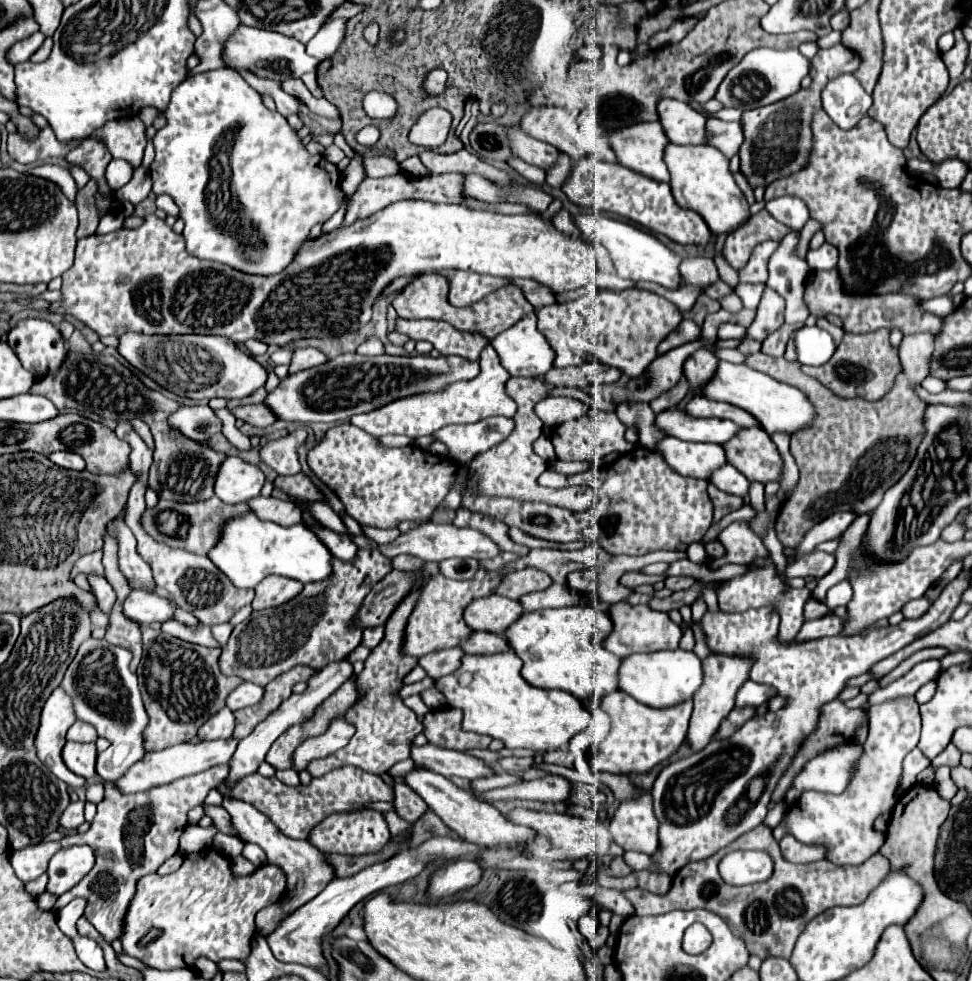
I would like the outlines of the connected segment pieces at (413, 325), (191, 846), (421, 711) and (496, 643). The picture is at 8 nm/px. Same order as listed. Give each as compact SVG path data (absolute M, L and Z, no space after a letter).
M398 316L396 332L402 332L412 340L428 340L444 356L456 354L462 358L478 358L488 344L488 338L480 332L460 332L442 320L406 320Z
M214 824L208 828L186 828L180 836L180 852L188 854L190 850L206 850L206 846L212 846L212 838L220 832Z
M410 696L410 698L406 698L406 700L404 700L404 704L406 704L412 712L416 712L416 716L418 716L418 718L422 718L426 712L430 712L430 708L422 702L422 698L420 698L420 696Z
M474 632L466 642L462 642L460 648L466 654L498 654L498 652L512 650L504 636L490 634L490 632Z

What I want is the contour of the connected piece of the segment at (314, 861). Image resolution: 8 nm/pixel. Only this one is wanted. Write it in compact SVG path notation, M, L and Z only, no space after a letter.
M224 796L224 808L228 810L230 814L230 824L232 828L238 832L240 840L244 842L254 842L258 844L266 856L268 856L268 862L270 864L276 864L276 866L282 866L282 870L286 872L288 876L288 882L292 884L292 890L290 890L290 896L292 898L284 898L282 902L278 902L278 906L268 906L266 910L260 910L258 912L258 918L256 918L256 926L258 926L258 932L264 936L270 936L278 924L282 922L282 918L290 916L294 910L298 910L300 906L304 906L306 902L310 902L316 894L320 894L320 890L324 886L328 886L334 878L336 878L336 870L334 866L330 866L328 860L328 854L326 852L320 852L318 848L310 846L306 840L294 840L294 838L288 838L284 836L266 816L262 816L252 804L248 802L242 802L234 796Z

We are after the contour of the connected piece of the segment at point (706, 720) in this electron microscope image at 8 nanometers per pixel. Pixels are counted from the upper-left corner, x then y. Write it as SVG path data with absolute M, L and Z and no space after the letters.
M710 654L702 664L704 664L704 682L702 690L698 690L698 694L694 696L694 712L686 734L692 752L700 752L702 748L706 748L708 742L712 742L722 720L734 708L734 694L738 692L738 686L742 686L742 682L748 680L748 670L750 670L750 662L748 664L742 662L742 658L726 658L718 654Z

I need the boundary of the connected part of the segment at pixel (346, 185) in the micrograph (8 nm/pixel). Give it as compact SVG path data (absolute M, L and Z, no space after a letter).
M354 152L354 156L352 156L348 168L342 172L342 190L344 190L346 194L354 194L354 190L358 190L358 186L362 184L364 178L366 178L364 158Z

